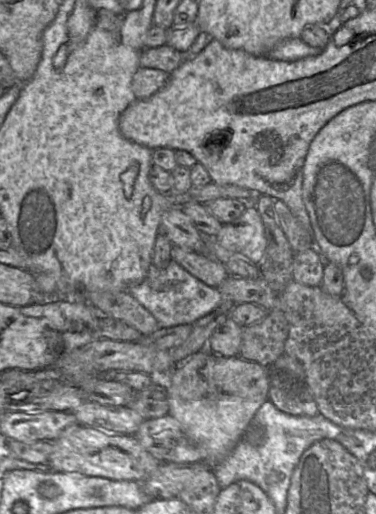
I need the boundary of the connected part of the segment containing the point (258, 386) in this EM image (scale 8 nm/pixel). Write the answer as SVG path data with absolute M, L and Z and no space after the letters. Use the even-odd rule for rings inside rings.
M203 349L177 363L164 383L170 406L168 415L178 421L201 450L203 463L212 468L233 450L260 405L268 399L269 367Z

